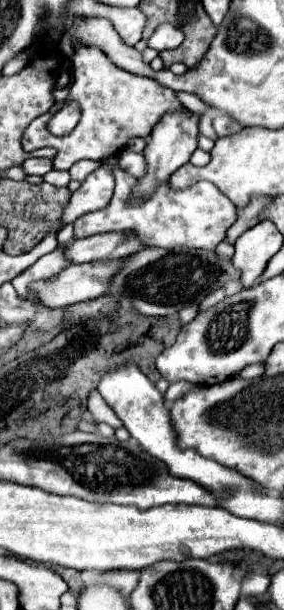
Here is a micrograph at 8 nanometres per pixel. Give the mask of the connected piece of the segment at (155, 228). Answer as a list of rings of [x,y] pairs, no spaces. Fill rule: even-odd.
[[[115,167],[113,173],[117,185],[111,203],[101,211],[81,215],[75,221],[75,239],[83,239],[87,235],[105,233],[105,231],[133,229],[145,245],[163,247],[163,249],[189,247],[189,249],[215,251],[215,247],[225,239],[225,231],[237,219],[237,209],[233,207],[233,203],[225,195],[221,195],[221,191],[217,191],[217,187],[213,187],[213,183],[209,181],[195,183],[193,187],[183,191],[173,191],[169,185],[161,185],[153,193],[153,197],[149,197],[137,207],[131,207],[129,195],[135,187],[135,177],[127,175],[119,167]]]

